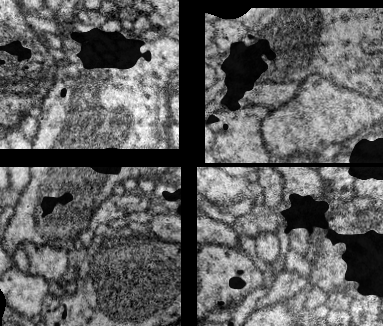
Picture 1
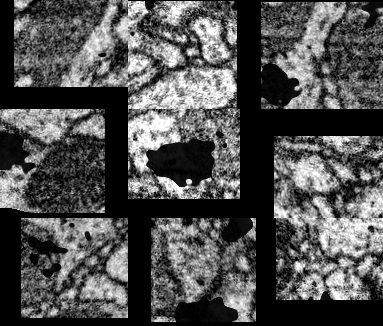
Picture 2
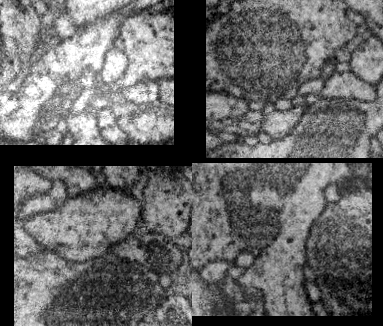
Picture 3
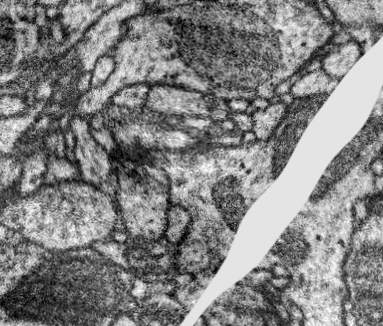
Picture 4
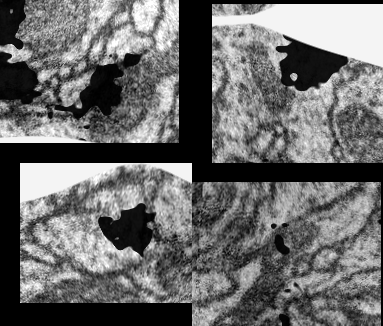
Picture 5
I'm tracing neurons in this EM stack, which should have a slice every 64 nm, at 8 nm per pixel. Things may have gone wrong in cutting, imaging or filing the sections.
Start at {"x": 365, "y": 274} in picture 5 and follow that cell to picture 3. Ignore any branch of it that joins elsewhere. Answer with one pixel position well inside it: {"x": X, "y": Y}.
{"x": 146, "y": 92}

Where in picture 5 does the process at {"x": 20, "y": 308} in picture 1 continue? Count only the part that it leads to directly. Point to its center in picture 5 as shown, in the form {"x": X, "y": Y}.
{"x": 144, "y": 12}

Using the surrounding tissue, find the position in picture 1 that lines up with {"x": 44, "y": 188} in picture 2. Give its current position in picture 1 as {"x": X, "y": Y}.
{"x": 317, "y": 24}

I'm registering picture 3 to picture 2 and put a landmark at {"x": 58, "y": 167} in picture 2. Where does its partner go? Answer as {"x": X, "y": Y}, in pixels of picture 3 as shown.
{"x": 94, "y": 285}

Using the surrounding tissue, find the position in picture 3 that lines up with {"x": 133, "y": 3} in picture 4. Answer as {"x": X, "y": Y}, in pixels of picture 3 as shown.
{"x": 146, "y": 4}

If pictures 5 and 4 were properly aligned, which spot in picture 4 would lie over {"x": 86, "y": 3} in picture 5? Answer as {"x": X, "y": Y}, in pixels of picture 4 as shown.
{"x": 273, "y": 46}

